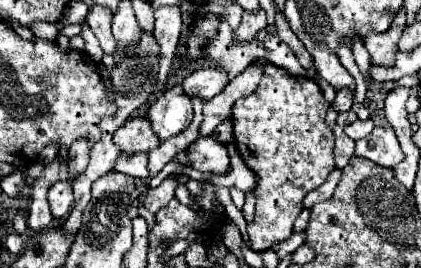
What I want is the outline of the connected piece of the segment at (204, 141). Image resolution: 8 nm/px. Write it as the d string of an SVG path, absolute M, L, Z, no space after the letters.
M198 137L188 149L186 149L186 157L192 169L198 171L212 171L212 173L226 173L228 171L228 151L222 143L218 143L216 139L208 137Z

